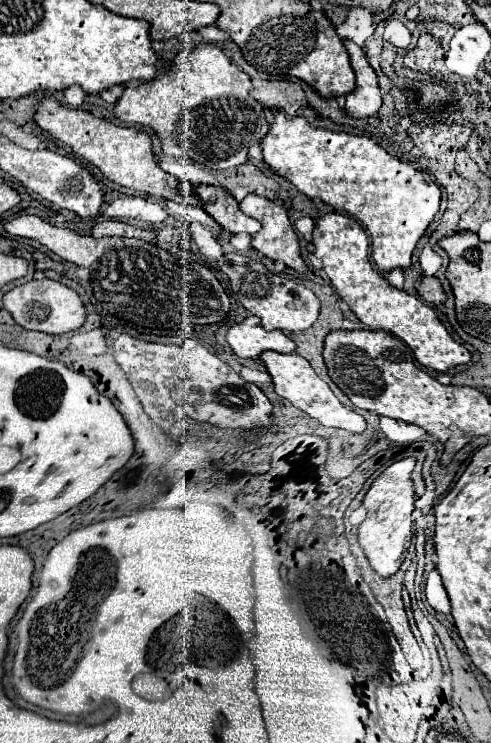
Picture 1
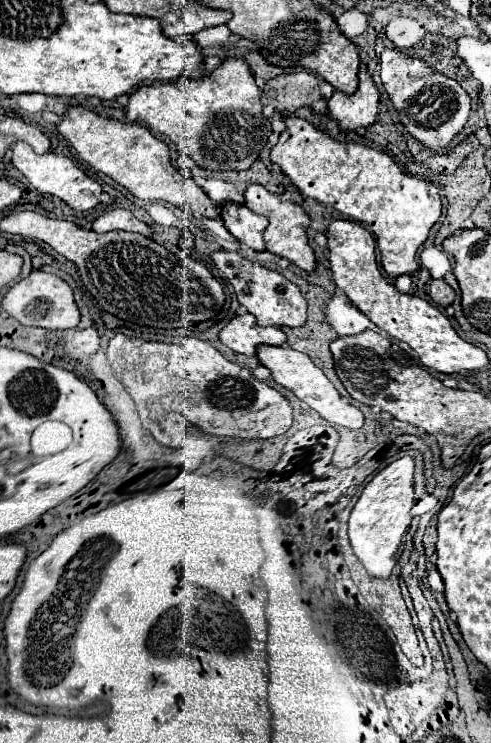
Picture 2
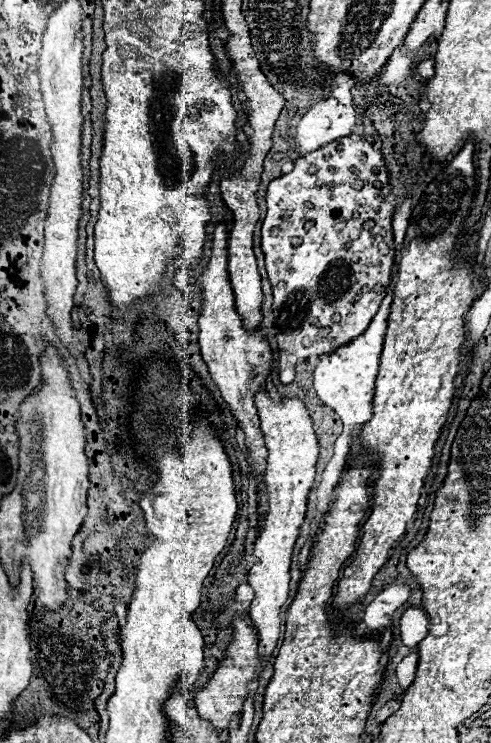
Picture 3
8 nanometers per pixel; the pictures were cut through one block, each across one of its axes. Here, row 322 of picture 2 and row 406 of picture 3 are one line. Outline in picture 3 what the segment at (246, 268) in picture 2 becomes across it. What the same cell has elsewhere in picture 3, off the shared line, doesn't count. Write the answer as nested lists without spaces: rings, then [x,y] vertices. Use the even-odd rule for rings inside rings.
[[[268,388],[264,392],[258,394],[256,398],[256,406],[258,406],[258,416],[260,416],[260,426],[264,432],[264,440],[266,440],[266,448],[268,448],[268,466],[266,466],[266,494],[268,494],[268,514],[264,518],[264,530],[258,536],[252,556],[258,560],[250,560],[250,570],[248,570],[248,584],[254,588],[254,600],[250,606],[250,618],[254,620],[254,626],[258,630],[258,650],[260,650],[260,664],[258,664],[258,672],[262,668],[262,662],[266,658],[270,658],[276,642],[278,642],[278,634],[280,634],[280,608],[288,598],[288,584],[290,584],[290,562],[292,562],[292,552],[294,552],[294,542],[298,538],[298,530],[304,522],[304,512],[306,512],[306,496],[308,490],[314,482],[314,466],[318,460],[318,442],[316,442],[316,434],[312,428],[312,420],[308,416],[308,410],[304,408],[304,404],[296,398],[276,398],[274,390]]]

